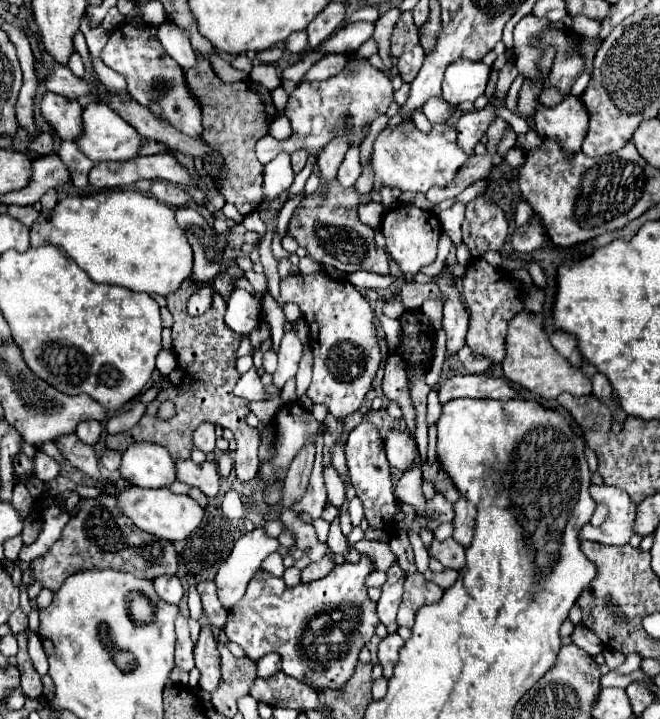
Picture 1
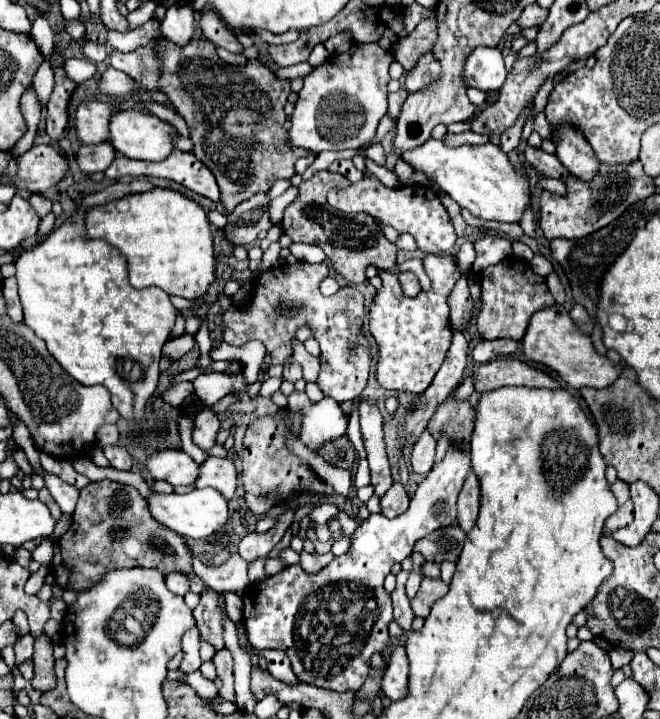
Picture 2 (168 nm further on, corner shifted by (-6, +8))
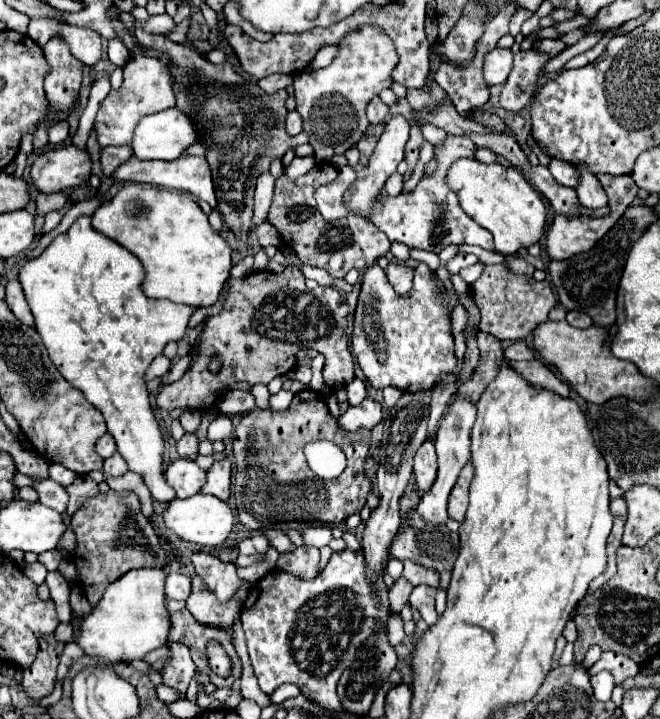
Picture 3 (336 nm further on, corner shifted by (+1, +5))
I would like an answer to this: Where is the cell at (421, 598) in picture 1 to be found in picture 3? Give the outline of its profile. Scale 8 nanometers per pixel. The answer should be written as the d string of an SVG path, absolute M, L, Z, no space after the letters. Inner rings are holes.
M418 585L418 587L414 587L412 597L410 597L410 605L420 611L422 619L424 619L428 625L434 625L436 619L438 619L438 613L436 613L436 609L434 609L434 595L436 595L436 589L434 589L434 587Z

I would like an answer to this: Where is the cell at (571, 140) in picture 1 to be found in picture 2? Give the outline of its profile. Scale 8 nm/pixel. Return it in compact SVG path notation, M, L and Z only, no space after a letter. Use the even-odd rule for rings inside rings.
M561 124L561 128L557 126L555 146L557 146L555 156L561 160L561 164L571 174L575 174L583 180L587 180L587 178L591 178L591 174L595 174L599 160L595 158L595 152L591 150L587 138L583 138L583 134L579 134L579 130L575 130L573 126L565 126L565 124Z

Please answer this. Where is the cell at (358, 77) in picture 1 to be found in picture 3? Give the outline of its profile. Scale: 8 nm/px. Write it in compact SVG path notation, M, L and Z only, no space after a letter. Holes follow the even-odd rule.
M360 25L338 43L338 55L326 69L294 77L296 111L304 119L304 131L310 135L318 163L346 153L362 139L370 125L366 119L366 105L394 83L392 71L396 65L398 55L392 39L376 25Z

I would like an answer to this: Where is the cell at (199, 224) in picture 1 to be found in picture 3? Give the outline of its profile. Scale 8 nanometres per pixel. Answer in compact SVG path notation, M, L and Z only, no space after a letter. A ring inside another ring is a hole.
M262 173L258 177L258 183L256 183L256 197L254 197L256 207L254 207L254 221L252 221L254 227L252 227L252 231L256 229L256 225L260 221L266 219L272 195L274 195L274 177L270 173Z

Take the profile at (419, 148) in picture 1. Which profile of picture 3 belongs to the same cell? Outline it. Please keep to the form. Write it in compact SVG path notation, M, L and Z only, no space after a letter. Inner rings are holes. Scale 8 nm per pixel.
M460 159L448 171L448 183L458 193L462 209L484 229L494 235L496 251L502 255L514 255L520 249L528 249L544 235L548 221L546 205L538 191L524 179L514 167L502 167L498 163L486 165L474 159Z

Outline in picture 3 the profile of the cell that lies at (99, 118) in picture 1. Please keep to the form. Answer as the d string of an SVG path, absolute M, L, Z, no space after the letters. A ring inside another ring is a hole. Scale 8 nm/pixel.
M172 107L172 109L166 109L166 111L160 111L160 113L154 113L154 115L148 115L140 121L140 125L136 127L136 133L134 133L134 139L132 139L132 149L134 149L134 155L138 159L162 159L162 161L172 161L172 159L178 159L190 145L198 143L200 141L200 129L196 125L196 121L192 117L188 117L184 111L180 111L178 107Z

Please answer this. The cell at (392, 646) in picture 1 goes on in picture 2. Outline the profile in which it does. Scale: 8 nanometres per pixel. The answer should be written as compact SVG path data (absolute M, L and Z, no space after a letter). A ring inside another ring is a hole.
M397 644L391 648L387 670L383 676L381 684L383 694L391 700L403 698L403 694L407 694L407 674L409 674L409 662L405 656L405 646Z

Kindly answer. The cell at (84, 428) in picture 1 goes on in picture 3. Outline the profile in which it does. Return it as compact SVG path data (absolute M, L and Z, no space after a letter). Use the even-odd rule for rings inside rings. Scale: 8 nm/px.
M106 433L98 443L96 443L96 453L102 457L102 459L108 459L116 453L116 443L114 443L114 437L110 433Z

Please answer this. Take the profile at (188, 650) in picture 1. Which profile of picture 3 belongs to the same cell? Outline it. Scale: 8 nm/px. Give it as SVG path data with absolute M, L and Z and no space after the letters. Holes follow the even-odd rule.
M172 643L160 675L162 683L176 689L180 693L180 699L184 699L186 689L194 677L194 661L190 657L190 649L182 643Z

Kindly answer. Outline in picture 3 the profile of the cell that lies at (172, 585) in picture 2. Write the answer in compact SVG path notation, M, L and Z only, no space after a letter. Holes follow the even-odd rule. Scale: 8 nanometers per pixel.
M170 571L166 577L166 597L176 599L176 601L186 601L192 593L190 577L178 571Z

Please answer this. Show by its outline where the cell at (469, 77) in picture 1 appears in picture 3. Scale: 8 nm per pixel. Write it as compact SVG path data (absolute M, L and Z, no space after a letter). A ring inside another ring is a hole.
M494 49L492 53L488 53L484 61L484 79L488 79L488 85L502 85L512 71L512 63L512 49Z

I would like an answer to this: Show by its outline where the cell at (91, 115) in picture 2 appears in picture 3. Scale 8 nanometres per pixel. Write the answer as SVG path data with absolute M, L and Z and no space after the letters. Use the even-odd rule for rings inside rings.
M132 57L122 69L124 69L122 87L118 91L108 93L108 97L102 101L100 111L96 115L94 127L96 127L100 147L130 145L134 129L142 117L176 105L176 97L174 97L174 89L172 89L174 79L170 75L170 69L164 67L160 61L148 59L148 57Z

